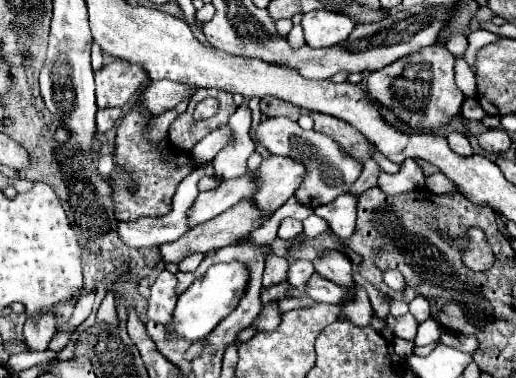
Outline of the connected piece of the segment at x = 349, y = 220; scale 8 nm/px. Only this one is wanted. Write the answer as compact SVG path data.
M343 194L337 200L333 200L331 204L319 206L315 210L315 214L321 216L321 218L325 218L339 238L347 240L355 232L357 202L359 202L359 196L355 196L355 194Z

